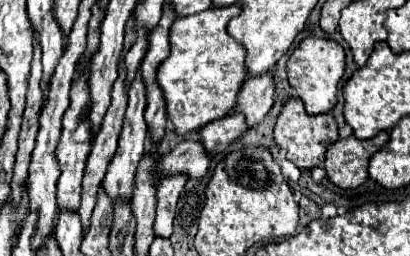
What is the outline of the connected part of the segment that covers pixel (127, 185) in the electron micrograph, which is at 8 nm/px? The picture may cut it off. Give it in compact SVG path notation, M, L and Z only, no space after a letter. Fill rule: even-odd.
M138 69L130 89L128 89L128 109L124 115L124 125L122 125L122 133L120 133L120 141L118 141L118 149L108 165L108 173L102 181L106 193L112 197L112 201L118 201L122 197L130 199L132 191L134 191L134 175L136 175L136 167L140 161L140 155L144 153L144 145L146 145L146 137L148 137L148 127L144 121L144 109L146 109L146 87L142 81L142 73Z

